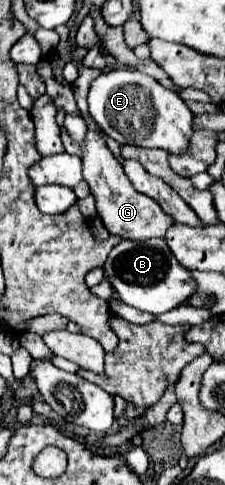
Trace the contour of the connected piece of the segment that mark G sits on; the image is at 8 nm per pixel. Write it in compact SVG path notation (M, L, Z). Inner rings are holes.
M87 129L81 149L83 149L83 177L89 183L91 195L97 201L97 213L99 213L105 229L111 235L117 235L121 239L131 239L131 241L163 237L165 229L169 229L169 225L173 225L173 221L169 221L169 217L165 217L165 213L157 205L157 201L153 201L133 189L133 185L127 181L127 175L125 175L121 163L113 157L113 153L107 147L107 135L101 129L97 129L97 131Z

